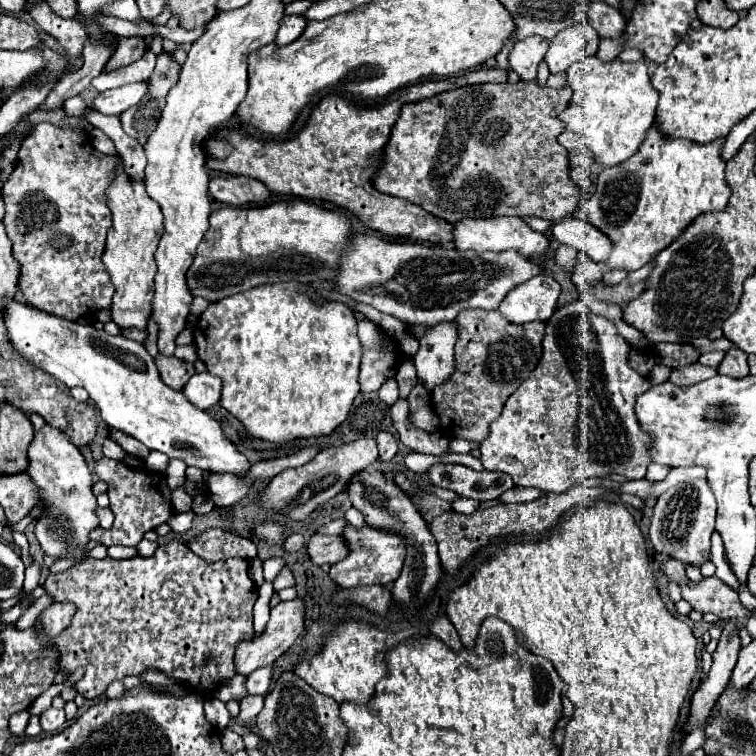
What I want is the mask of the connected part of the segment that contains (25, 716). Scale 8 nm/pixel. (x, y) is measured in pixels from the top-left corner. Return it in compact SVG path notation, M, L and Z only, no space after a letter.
M19 711L19 713L11 715L11 721L9 721L11 733L21 735L25 731L25 727L27 727L27 721L29 721L29 711Z

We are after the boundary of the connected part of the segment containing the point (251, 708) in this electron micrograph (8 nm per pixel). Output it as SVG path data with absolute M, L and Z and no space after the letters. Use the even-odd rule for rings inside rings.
M248 695L240 702L240 712L237 718L244 724L255 718L264 707L264 696Z

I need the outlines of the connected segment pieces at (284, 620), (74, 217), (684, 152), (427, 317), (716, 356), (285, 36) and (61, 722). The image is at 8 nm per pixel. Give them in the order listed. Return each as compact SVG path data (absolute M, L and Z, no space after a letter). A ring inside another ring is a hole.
M299 599L285 601L285 603L281 601L277 607L273 607L271 609L271 619L269 619L265 631L261 635L255 635L253 639L241 641L237 645L237 651L235 651L235 671L239 675L247 677L255 669L275 663L275 659L281 653L285 653L295 643L295 639L301 635L301 631L303 631L303 619L305 619L305 609L303 609L303 601L299 601Z
M41 123L35 125L23 139L17 165L7 177L1 195L5 201L3 223L13 243L13 257L21 267L19 289L31 305L73 321L111 307L115 287L101 257L105 251L107 231L111 227L111 211L107 207L105 189L111 183L113 167L113 155L99 153L85 135L75 131L61 131L59 127Z
M653 123L631 159L599 175L597 189L587 201L587 221L615 241L615 249L605 265L627 271L639 269L677 239L697 215L725 209L731 187L725 179L727 161L721 155L723 145L723 137L711 143L673 139Z
M355 235L353 245L347 247L345 253L343 253L343 257L341 257L341 271L339 271L339 277L335 277L333 281L337 283L337 291L339 291L339 293L349 295L349 297L357 299L359 303L371 305L371 307L375 307L375 309L379 309L379 311L383 311L383 313L387 313L387 315L393 315L393 317L401 319L405 325L417 325L417 323L421 323L421 325L431 325L431 327L433 327L433 325L439 325L439 323L443 323L443 321L453 321L453 319L457 317L457 313L463 311L463 309L497 309L499 301L503 301L503 297L505 297L513 287L517 287L519 283L523 283L523 281L535 277L537 273L541 273L541 269L539 269L535 263L531 263L529 259L519 257L519 253L515 253L515 251L503 251L503 253L475 253L475 251L443 249L443 247L439 247L439 245L421 245L421 243L409 243L409 241L407 241L407 243L391 243L391 241L383 241L383 239L375 237L375 235Z
M711 351L711 353L703 353L701 357L699 357L699 363L703 363L703 365L709 365L709 367L713 367L713 369L717 369L719 367L719 363L721 363L721 359L723 359L723 351Z
M287 15L287 17L283 17L281 29L277 33L275 43L281 45L281 47L283 45L289 45L291 41L295 41L303 33L305 27L307 27L307 21L305 21L303 15Z
M49 707L47 711L41 713L41 727L45 733L51 733L51 731L61 731L65 727L67 719L65 719L65 711L63 709L55 709L55 707Z

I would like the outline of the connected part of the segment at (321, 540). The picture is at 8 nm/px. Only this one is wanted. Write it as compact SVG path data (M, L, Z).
M313 535L307 543L307 553L315 565L323 565L323 563L333 565L335 561L341 561L343 557L347 557L347 545L339 537Z

